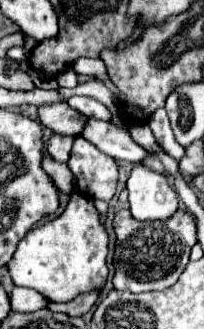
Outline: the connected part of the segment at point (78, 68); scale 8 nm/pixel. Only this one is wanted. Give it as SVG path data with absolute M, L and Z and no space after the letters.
M81 57L73 63L72 67L78 74L101 79L110 91L113 92L114 96L116 98L119 97L119 90L111 82L109 76L107 75L105 64L100 58L93 59Z

